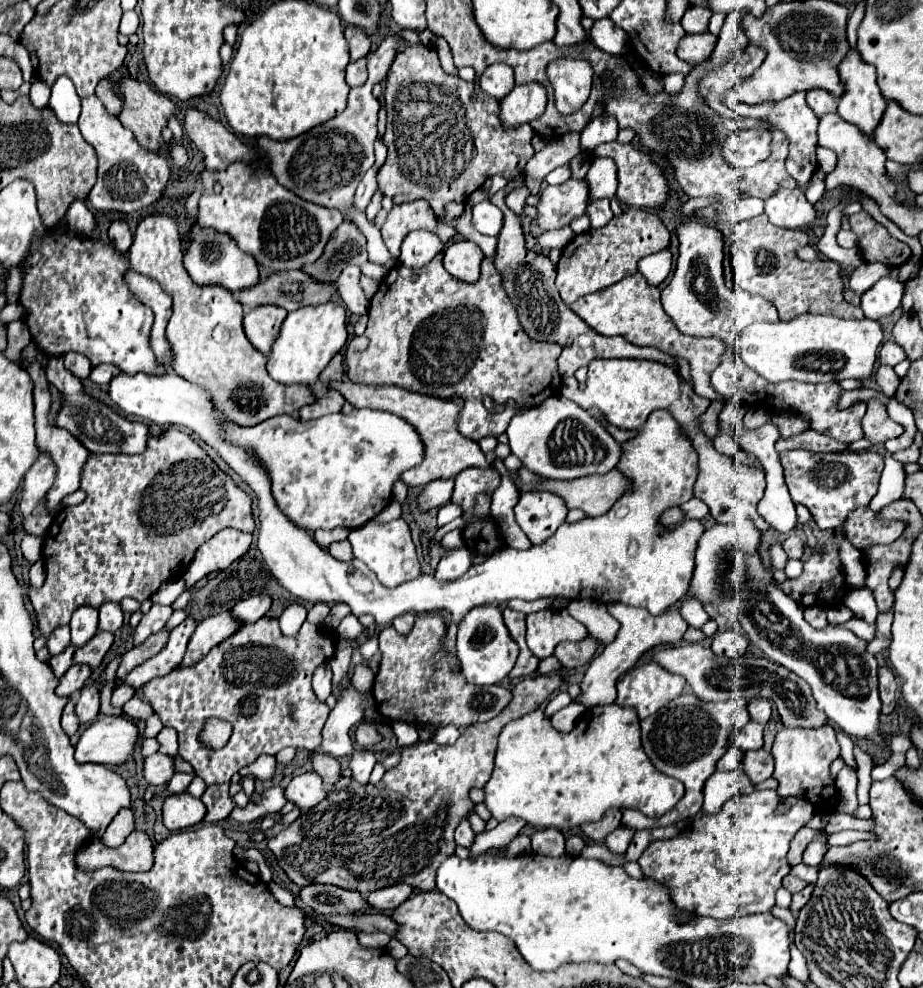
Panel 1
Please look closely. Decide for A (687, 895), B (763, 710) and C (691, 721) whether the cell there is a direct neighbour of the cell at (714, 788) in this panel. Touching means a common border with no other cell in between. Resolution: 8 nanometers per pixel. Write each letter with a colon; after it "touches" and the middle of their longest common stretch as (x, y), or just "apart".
A: touches (726, 801)
B: apart
C: touches (703, 788)

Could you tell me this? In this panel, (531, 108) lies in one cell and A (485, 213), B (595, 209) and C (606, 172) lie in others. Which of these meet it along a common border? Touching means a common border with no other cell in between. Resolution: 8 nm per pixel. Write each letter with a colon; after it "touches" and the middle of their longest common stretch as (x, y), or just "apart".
A: apart
B: apart
C: apart

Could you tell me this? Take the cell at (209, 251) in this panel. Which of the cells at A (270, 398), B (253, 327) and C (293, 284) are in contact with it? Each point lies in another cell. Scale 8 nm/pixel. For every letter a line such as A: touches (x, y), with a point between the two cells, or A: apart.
A: touches (203, 285)
B: apart
C: touches (248, 287)

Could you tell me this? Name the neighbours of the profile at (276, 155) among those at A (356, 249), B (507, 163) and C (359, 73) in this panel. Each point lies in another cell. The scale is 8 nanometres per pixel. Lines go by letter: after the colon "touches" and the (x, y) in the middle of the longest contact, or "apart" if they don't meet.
A: touches (365, 246)
B: touches (391, 65)
C: touches (366, 72)

